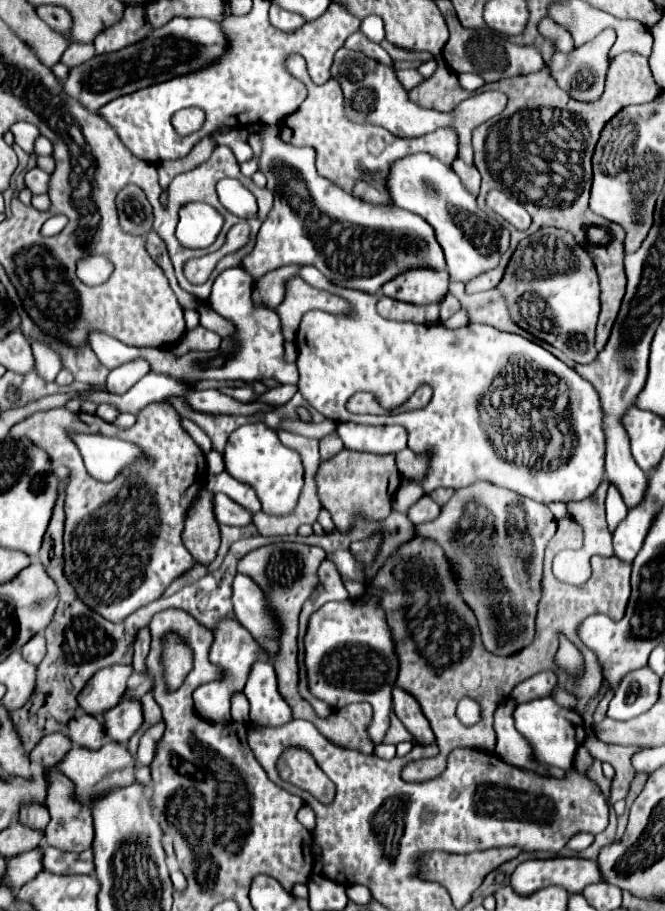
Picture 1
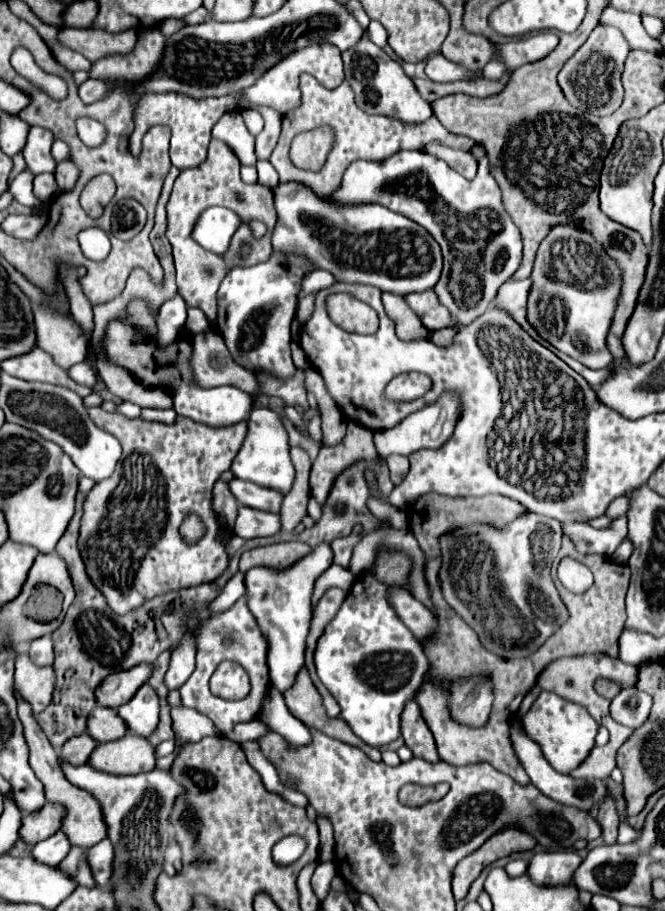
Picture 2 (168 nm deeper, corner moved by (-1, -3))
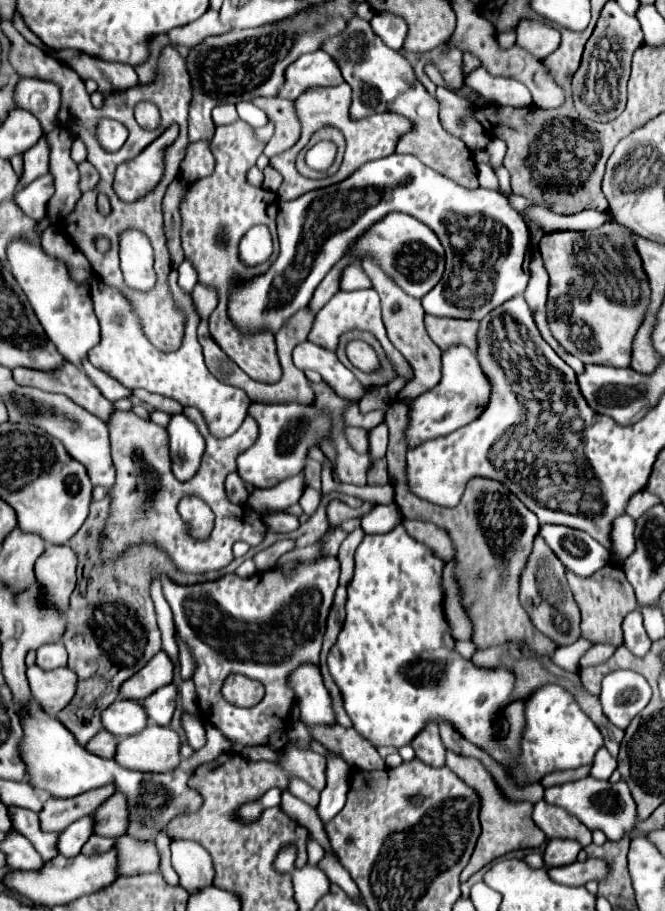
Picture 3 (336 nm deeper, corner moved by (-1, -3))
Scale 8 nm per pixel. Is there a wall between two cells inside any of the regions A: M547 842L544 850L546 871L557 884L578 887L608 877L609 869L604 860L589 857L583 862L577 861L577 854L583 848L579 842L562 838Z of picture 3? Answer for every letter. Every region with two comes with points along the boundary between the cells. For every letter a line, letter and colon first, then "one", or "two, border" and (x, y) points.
A: two, border (576, 861), (564, 865), (546, 867)

